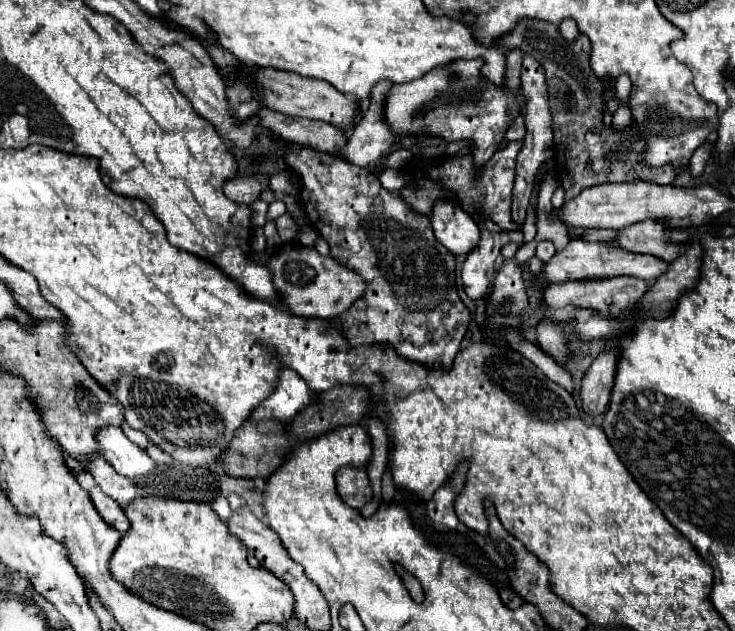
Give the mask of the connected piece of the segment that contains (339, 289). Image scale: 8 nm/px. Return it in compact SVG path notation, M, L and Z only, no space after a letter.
M286 244L276 256L268 260L268 268L274 274L276 290L284 296L286 306L294 316L304 318L336 318L344 314L352 302L362 298L362 290L366 290L366 282L362 282L360 274L354 270L346 270L340 262L334 262L330 256L322 256L316 248Z

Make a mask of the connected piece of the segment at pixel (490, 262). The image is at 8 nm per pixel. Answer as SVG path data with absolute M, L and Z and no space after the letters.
M480 222L480 244L476 250L472 250L466 256L466 262L462 266L462 284L464 292L470 300L484 300L488 294L488 286L492 284L494 276L494 260L500 254L500 248L508 242L524 244L522 230L510 232L502 230L494 222Z

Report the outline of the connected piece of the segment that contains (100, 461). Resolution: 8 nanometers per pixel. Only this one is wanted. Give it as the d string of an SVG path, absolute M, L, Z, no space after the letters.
M64 454L64 460L66 460L66 466L70 470L86 470L94 476L96 484L108 494L112 496L120 506L128 506L128 502L132 502L132 498L138 498L138 490L140 486L124 476L120 476L112 466L106 464L104 458L100 456L94 456L92 460L86 460L86 462L80 462L76 460L74 456L68 456Z

